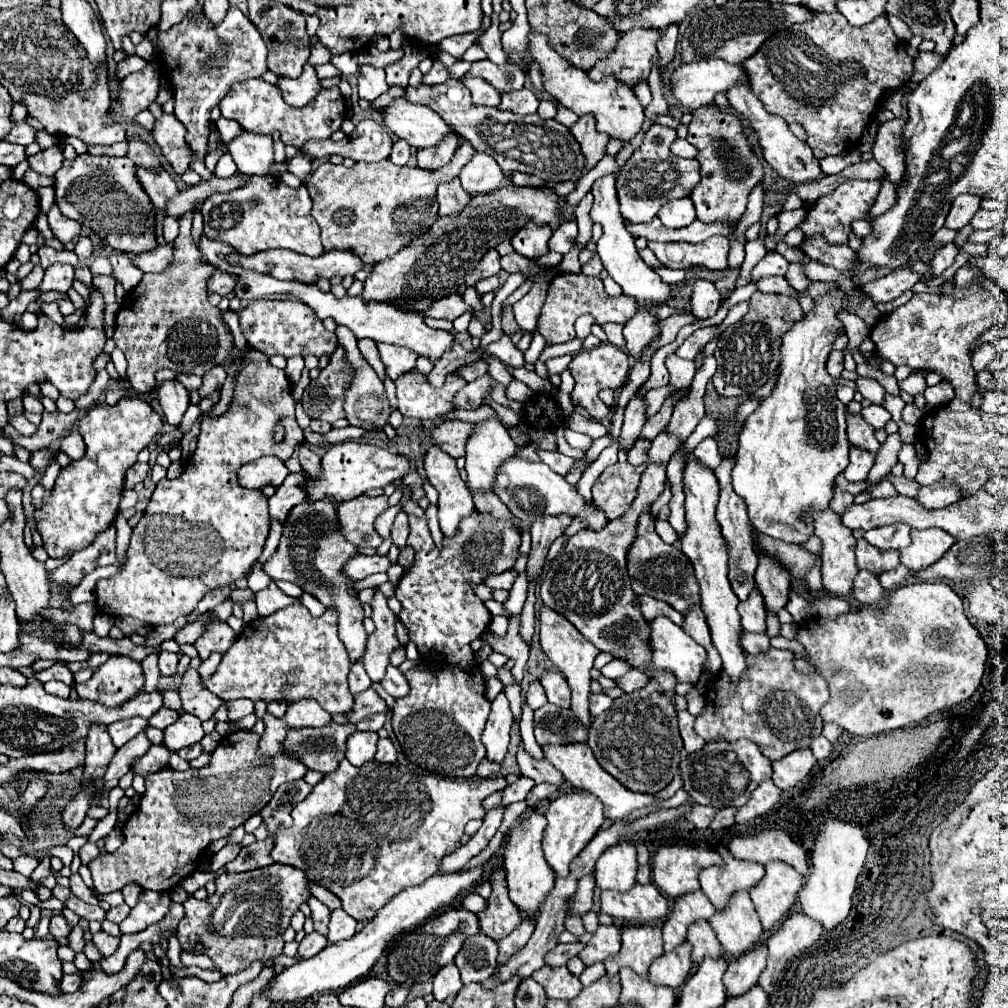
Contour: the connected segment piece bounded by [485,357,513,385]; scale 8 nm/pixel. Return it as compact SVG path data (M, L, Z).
M487 357L485 361L487 361L487 373L489 373L495 381L507 385L507 383L513 379L513 375L507 371L507 367L505 367L499 359L495 359L495 357Z

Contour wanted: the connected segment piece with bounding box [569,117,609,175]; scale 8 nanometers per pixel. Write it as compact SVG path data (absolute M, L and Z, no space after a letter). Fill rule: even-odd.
M579 117L579 121L573 127L569 127L569 131L581 145L581 153L585 157L585 167L581 175L585 175L589 169L593 169L603 159L609 137L605 133L597 133L593 125L593 117Z

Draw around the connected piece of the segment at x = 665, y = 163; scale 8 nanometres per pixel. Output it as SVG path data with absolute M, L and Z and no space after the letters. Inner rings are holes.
M653 125L643 145L627 159L625 167L621 167L619 175L615 177L617 187L617 199L621 205L621 215L629 223L647 223L651 221L657 211L671 199L689 197L693 185L699 181L699 169L695 159L677 159L671 155L669 147L677 139L675 129Z

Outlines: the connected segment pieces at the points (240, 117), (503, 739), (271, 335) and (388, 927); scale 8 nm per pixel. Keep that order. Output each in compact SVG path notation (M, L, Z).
M249 79L249 81L233 85L233 89L227 93L227 97L223 97L219 107L223 117L237 121L245 131L253 131L253 133L279 131L281 141L293 147L301 147L309 139L329 139L335 131L341 129L341 123L347 115L347 103L339 87L321 89L309 105L297 109L287 105L281 99L281 91L263 79Z
M505 691L497 695L491 703L491 715L487 719L485 731L483 731L483 745L487 747L489 761L501 761L509 747L509 731L513 725L513 715L509 709L509 701L505 697Z
M253 301L253 305L247 305L239 313L239 323L241 331L247 339L247 343L265 355L283 355L283 357L293 357L293 355L331 355L337 349L337 337L335 333L329 333L305 305L299 301Z
M475 867L467 873L433 875L425 883L405 889L403 893L393 897L383 909L379 909L377 917L373 917L373 921L369 921L369 925L361 933L355 933L351 939L327 945L315 957L303 959L287 967L279 977L275 977L275 981L271 983L271 989L267 991L267 997L271 1001L295 1001L295 999L305 999L313 993L345 989L353 981L367 975L367 971L385 953L391 941L395 941L399 935L407 933L409 929L417 929L417 925L423 925L433 911L449 905L453 899L463 897L467 891L471 891L475 881L481 879L481 873L483 873L483 867Z

